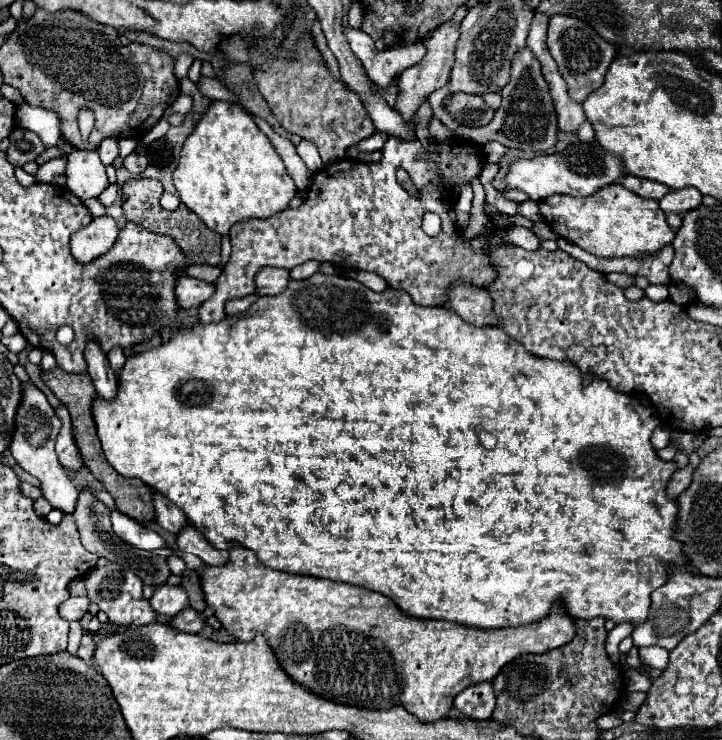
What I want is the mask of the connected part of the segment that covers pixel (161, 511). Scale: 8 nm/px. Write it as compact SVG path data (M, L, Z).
M154 493L154 507L156 507L156 521L166 531L178 535L186 525L190 525L186 515L174 503L170 503L170 499L160 497L160 493Z

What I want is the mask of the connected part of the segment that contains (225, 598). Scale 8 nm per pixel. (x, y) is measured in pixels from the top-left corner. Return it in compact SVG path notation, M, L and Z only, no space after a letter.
M232 547L230 561L226 565L200 569L200 575L206 603L216 611L216 617L224 629L238 641L252 641L256 633L262 633L276 653L282 669L294 681L312 689L316 695L342 705L366 709L388 709L402 705L408 713L416 715L424 723L446 717L454 697L462 689L480 681L492 681L514 657L522 653L546 653L566 645L576 635L574 621L560 601L552 605L548 617L520 627L476 629L452 621L414 619L402 613L396 603L382 593L356 585L274 571L262 565L256 553L246 547Z

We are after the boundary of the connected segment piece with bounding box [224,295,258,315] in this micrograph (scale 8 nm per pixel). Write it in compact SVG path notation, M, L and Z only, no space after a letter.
M246 295L246 297L240 297L240 299L230 299L230 301L226 303L226 307L224 307L226 315L236 315L236 313L246 311L246 309L250 307L250 303L256 301L256 297L258 297L258 295Z

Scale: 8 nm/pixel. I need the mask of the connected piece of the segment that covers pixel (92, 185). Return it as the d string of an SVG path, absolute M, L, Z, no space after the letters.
M74 149L66 165L66 189L80 201L98 197L108 187L106 167L96 151Z

